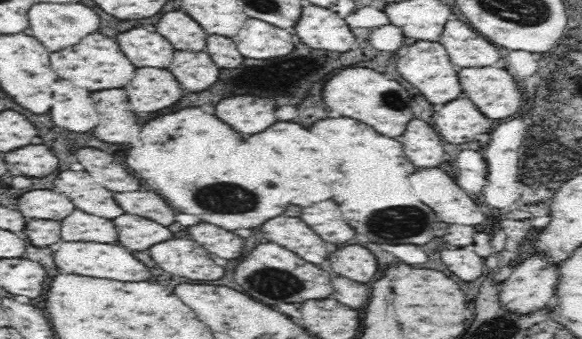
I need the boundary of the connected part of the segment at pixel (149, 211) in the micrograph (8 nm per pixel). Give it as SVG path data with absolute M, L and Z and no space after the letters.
M148 189L114 193L114 199L130 215L140 215L140 217L152 219L158 225L162 223L164 227L174 225L174 211L172 211L172 207L168 207L162 197L158 197L156 193L152 193Z

